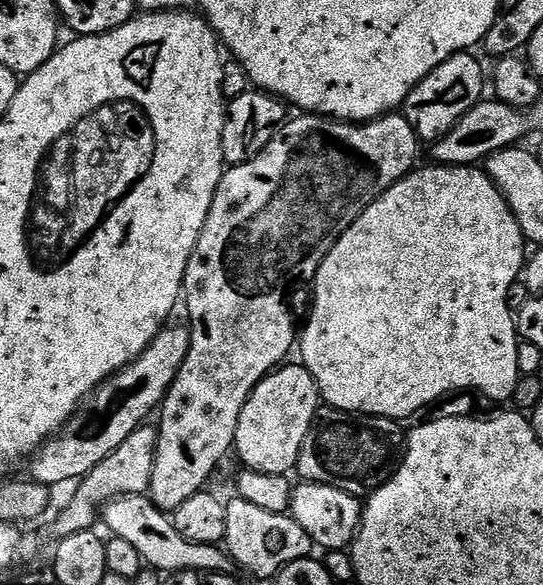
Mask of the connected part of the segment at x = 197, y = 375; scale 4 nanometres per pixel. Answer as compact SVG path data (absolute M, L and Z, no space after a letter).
M392 112L384 114L382 118L376 118L374 122L356 124L354 122L340 122L334 118L322 116L295 116L283 123L269 140L267 147L253 160L242 162L239 166L230 167L219 181L217 192L213 196L213 204L209 208L209 216L205 220L205 228L197 240L194 252L187 262L187 275L183 278L183 293L185 306L187 302L187 314L191 317L189 329L191 332L191 347L185 356L185 364L177 372L169 392L161 403L160 422L157 425L157 448L155 449L155 463L153 464L153 480L149 497L157 509L164 512L173 512L189 500L189 496L200 493L203 486L215 474L215 469L223 462L223 457L232 453L237 432L237 420L241 420L241 408L249 400L251 393L257 388L257 384L266 378L272 370L284 365L288 361L287 353L297 346L297 326L295 330L295 318L291 315L291 306L287 303L287 293L295 281L314 283L315 274L321 268L325 256L335 247L335 241L353 225L365 212L367 206L371 206L382 196L394 182L400 182L406 178L412 170L416 169L419 158L419 146L421 140L413 132L413 128L403 117L402 113Z

